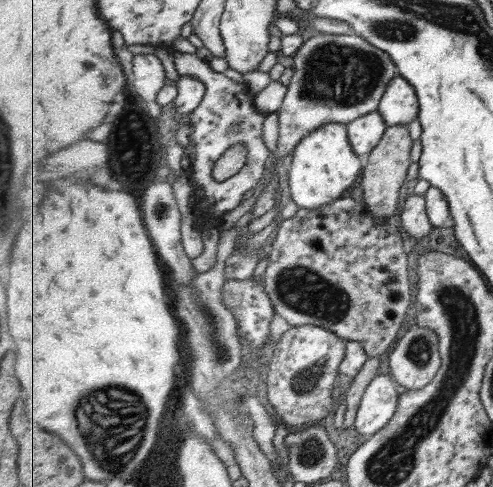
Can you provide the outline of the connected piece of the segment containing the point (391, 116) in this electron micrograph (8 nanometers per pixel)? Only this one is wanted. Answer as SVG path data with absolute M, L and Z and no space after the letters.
M398 74L390 81L390 87L386 88L386 95L382 96L378 111L388 126L408 124L414 118L419 119L421 104L417 90L409 80Z

